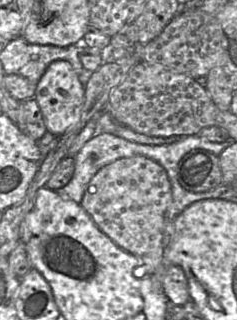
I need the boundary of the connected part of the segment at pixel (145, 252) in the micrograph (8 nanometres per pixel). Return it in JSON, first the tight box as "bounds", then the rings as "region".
{"bounds":[80,156,171,276],"region":[[[133,156],[118,159],[102,167],[88,183],[80,206],[116,245],[135,255],[140,260],[140,265],[146,266],[146,276],[151,276],[163,261],[164,219],[170,203],[171,184],[164,167],[151,158]]]}

